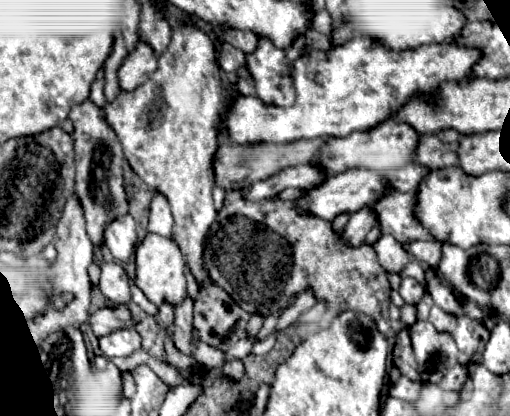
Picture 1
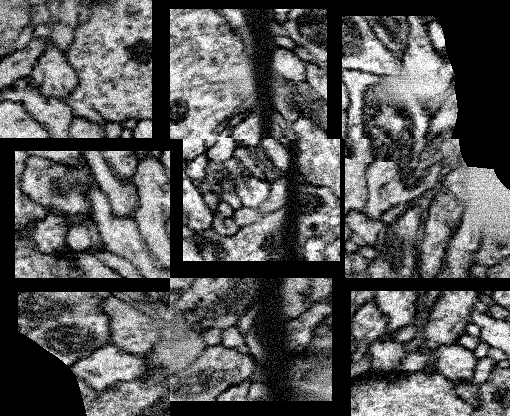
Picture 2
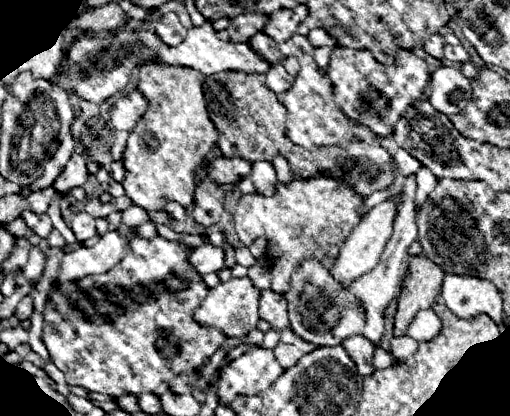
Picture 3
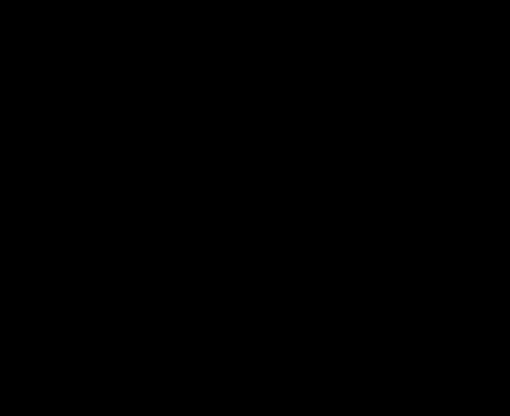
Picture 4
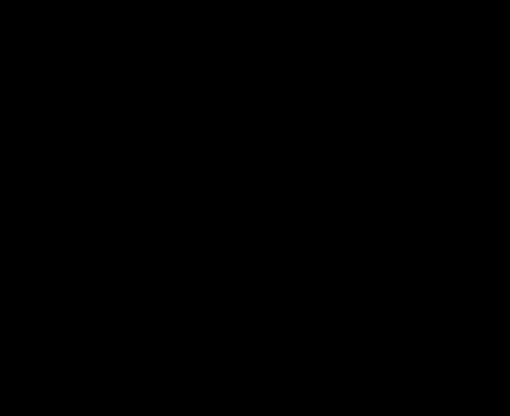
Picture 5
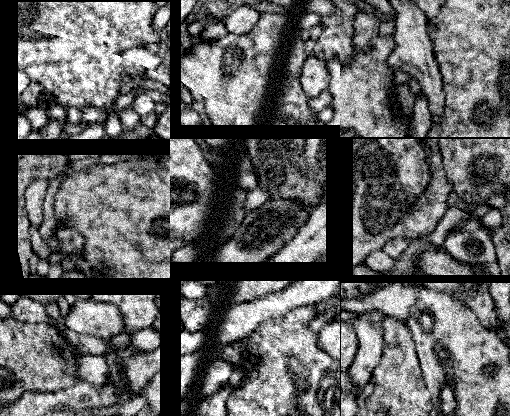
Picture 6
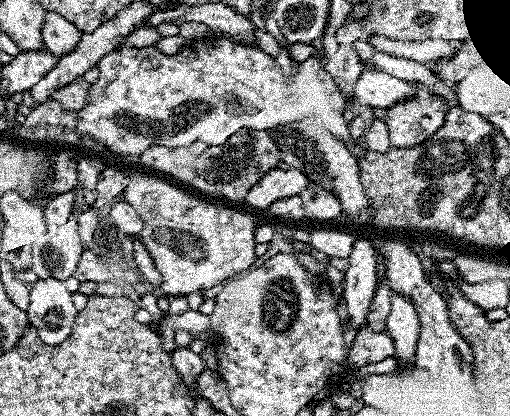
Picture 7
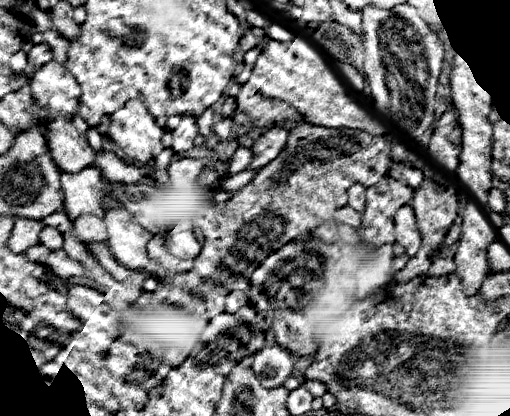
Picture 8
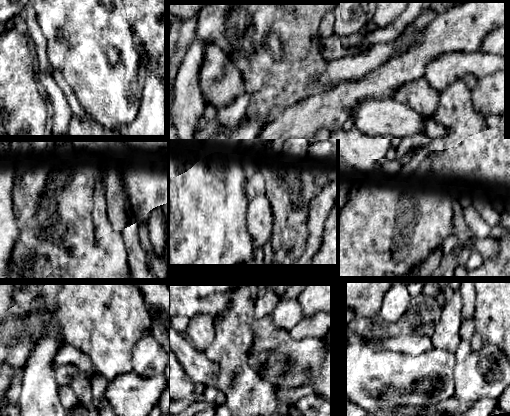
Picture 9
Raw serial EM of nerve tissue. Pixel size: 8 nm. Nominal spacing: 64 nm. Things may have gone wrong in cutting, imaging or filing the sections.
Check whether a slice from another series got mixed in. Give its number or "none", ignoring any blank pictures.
1

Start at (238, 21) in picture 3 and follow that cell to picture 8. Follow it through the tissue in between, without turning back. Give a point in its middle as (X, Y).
(414, 178)

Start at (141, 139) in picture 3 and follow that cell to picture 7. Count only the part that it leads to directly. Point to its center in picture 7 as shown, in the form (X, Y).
(197, 233)

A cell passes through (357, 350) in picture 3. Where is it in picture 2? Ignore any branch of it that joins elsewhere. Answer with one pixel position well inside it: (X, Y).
(48, 233)

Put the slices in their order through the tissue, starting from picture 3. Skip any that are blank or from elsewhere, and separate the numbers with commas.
3, 8, 2, 6, 9, 7

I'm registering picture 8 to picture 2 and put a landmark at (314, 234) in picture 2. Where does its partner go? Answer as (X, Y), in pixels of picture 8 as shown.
(349, 177)

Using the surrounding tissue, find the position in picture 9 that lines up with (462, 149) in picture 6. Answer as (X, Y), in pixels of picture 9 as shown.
(89, 188)

